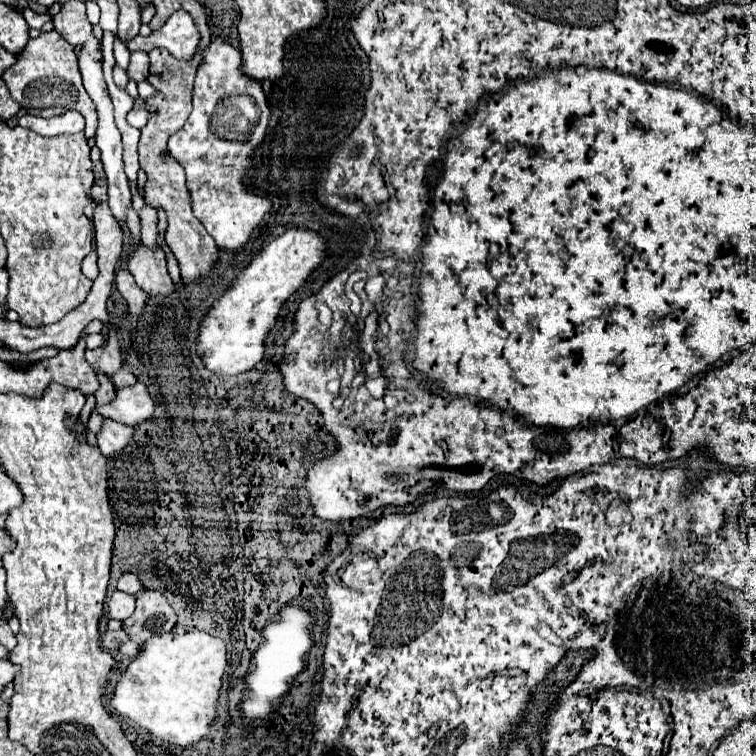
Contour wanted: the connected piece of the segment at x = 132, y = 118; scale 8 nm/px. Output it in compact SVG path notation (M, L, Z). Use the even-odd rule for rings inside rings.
M132 109L126 119L128 119L128 123L130 123L132 127L142 129L142 127L146 125L146 111L144 111L144 109Z

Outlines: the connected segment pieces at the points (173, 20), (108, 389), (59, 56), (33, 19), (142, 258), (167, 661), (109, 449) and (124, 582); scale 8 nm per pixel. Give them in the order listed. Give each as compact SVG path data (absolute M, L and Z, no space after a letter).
M178 11L174 13L166 25L158 31L152 31L148 37L134 37L126 43L126 47L130 51L142 49L142 51L150 51L150 49L168 49L168 53L174 59L192 59L196 49L200 43L200 33L192 21L192 17L186 11Z
M96 371L96 375L98 375L98 381L100 381L98 393L94 393L96 395L96 405L110 403L114 399L114 385L112 385L110 377L104 371Z
M40 33L40 37L30 39L26 47L16 55L16 63L2 73L4 83L14 101L18 101L30 115L38 117L52 117L62 115L66 111L78 111L86 119L86 135L96 133L96 113L94 103L86 97L82 89L82 79L78 71L78 61L72 45L66 45L58 33Z
M29 7L23 10L23 16L30 28L41 29L47 22L53 22L54 16L48 14L38 14L32 11Z
M142 243L134 245L126 257L126 267L134 275L136 285L148 295L170 295L174 291L174 283L166 269L164 251L150 249Z
M166 633L148 639L114 687L112 707L150 735L174 745L192 745L210 731L226 667L226 645L208 633Z
M104 419L102 429L96 435L100 453L102 455L112 455L112 453L120 451L130 441L132 433L134 433L132 427L126 427L122 423L118 423L118 421L112 421L112 419Z
M122 575L118 579L116 589L122 591L122 593L128 593L128 595L136 595L142 589L142 583L140 583L140 579L136 575Z

